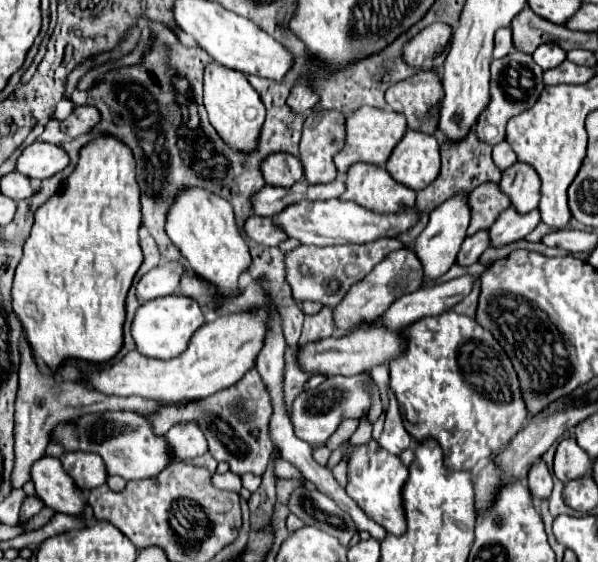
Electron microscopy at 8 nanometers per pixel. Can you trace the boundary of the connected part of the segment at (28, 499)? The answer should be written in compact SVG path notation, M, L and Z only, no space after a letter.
M25 496L23 504L21 504L21 514L19 514L19 520L29 520L31 514L39 512L43 508L43 502L39 500L39 496Z

